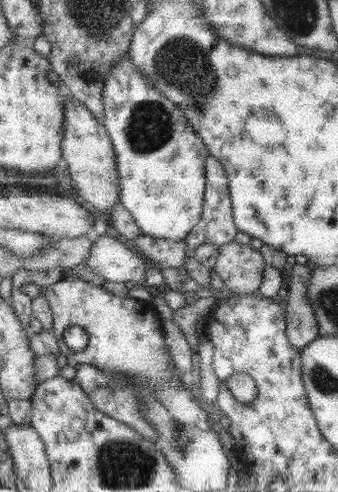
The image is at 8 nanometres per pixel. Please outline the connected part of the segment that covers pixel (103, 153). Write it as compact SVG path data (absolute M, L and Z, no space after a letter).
M66 97L66 128L63 138L67 170L75 182L76 194L85 199L97 212L111 216L116 204L122 202L118 156L104 122L101 122L80 100Z

